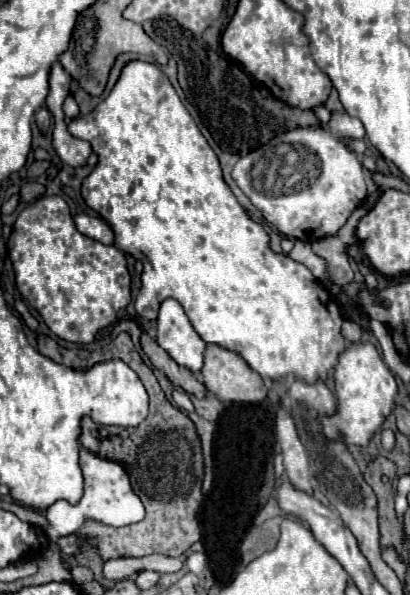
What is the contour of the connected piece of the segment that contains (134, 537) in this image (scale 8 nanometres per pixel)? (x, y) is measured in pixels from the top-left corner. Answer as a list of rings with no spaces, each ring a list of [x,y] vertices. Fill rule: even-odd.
[[[38,334],[38,350],[52,358],[58,364],[72,366],[72,368],[88,368],[96,362],[122,358],[142,380],[150,396],[150,414],[148,418],[136,428],[122,428],[122,426],[102,426],[94,424],[90,418],[82,420],[82,446],[100,458],[110,458],[114,462],[122,462],[126,472],[130,474],[130,482],[136,492],[142,492],[142,502],[146,508],[146,518],[138,524],[112,528],[102,522],[84,522],[78,530],[78,538],[94,548],[102,560],[110,558],[138,558],[146,554],[166,554],[166,556],[180,556],[184,554],[194,542],[200,540],[200,506],[202,506],[202,444],[196,432],[194,422],[188,418],[186,412],[180,408],[170,408],[168,398],[164,396],[158,380],[154,378],[152,370],[142,362],[140,354],[134,350],[134,344],[128,334],[120,334],[108,346],[88,350],[86,348],[62,348],[58,340],[52,340],[46,334]],[[172,418],[172,430],[170,430]]]

